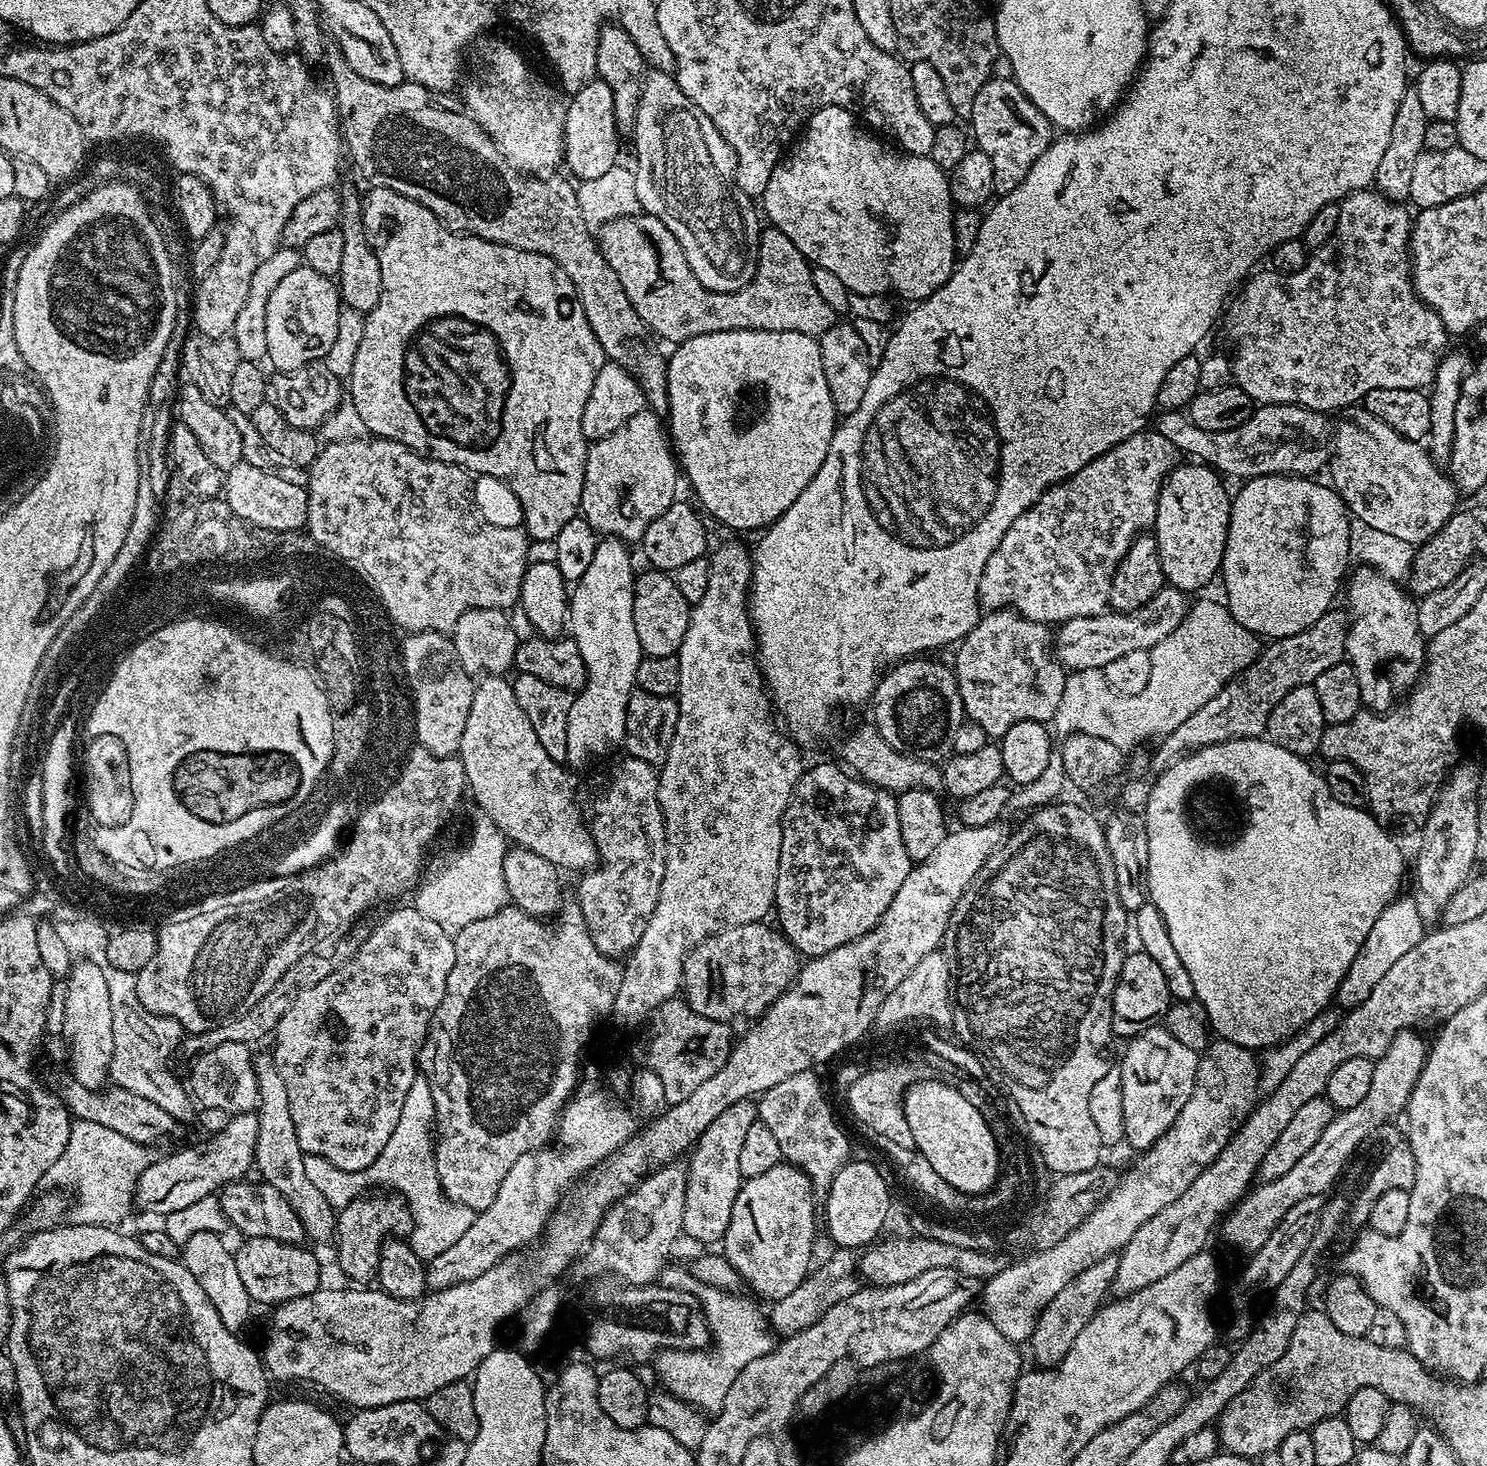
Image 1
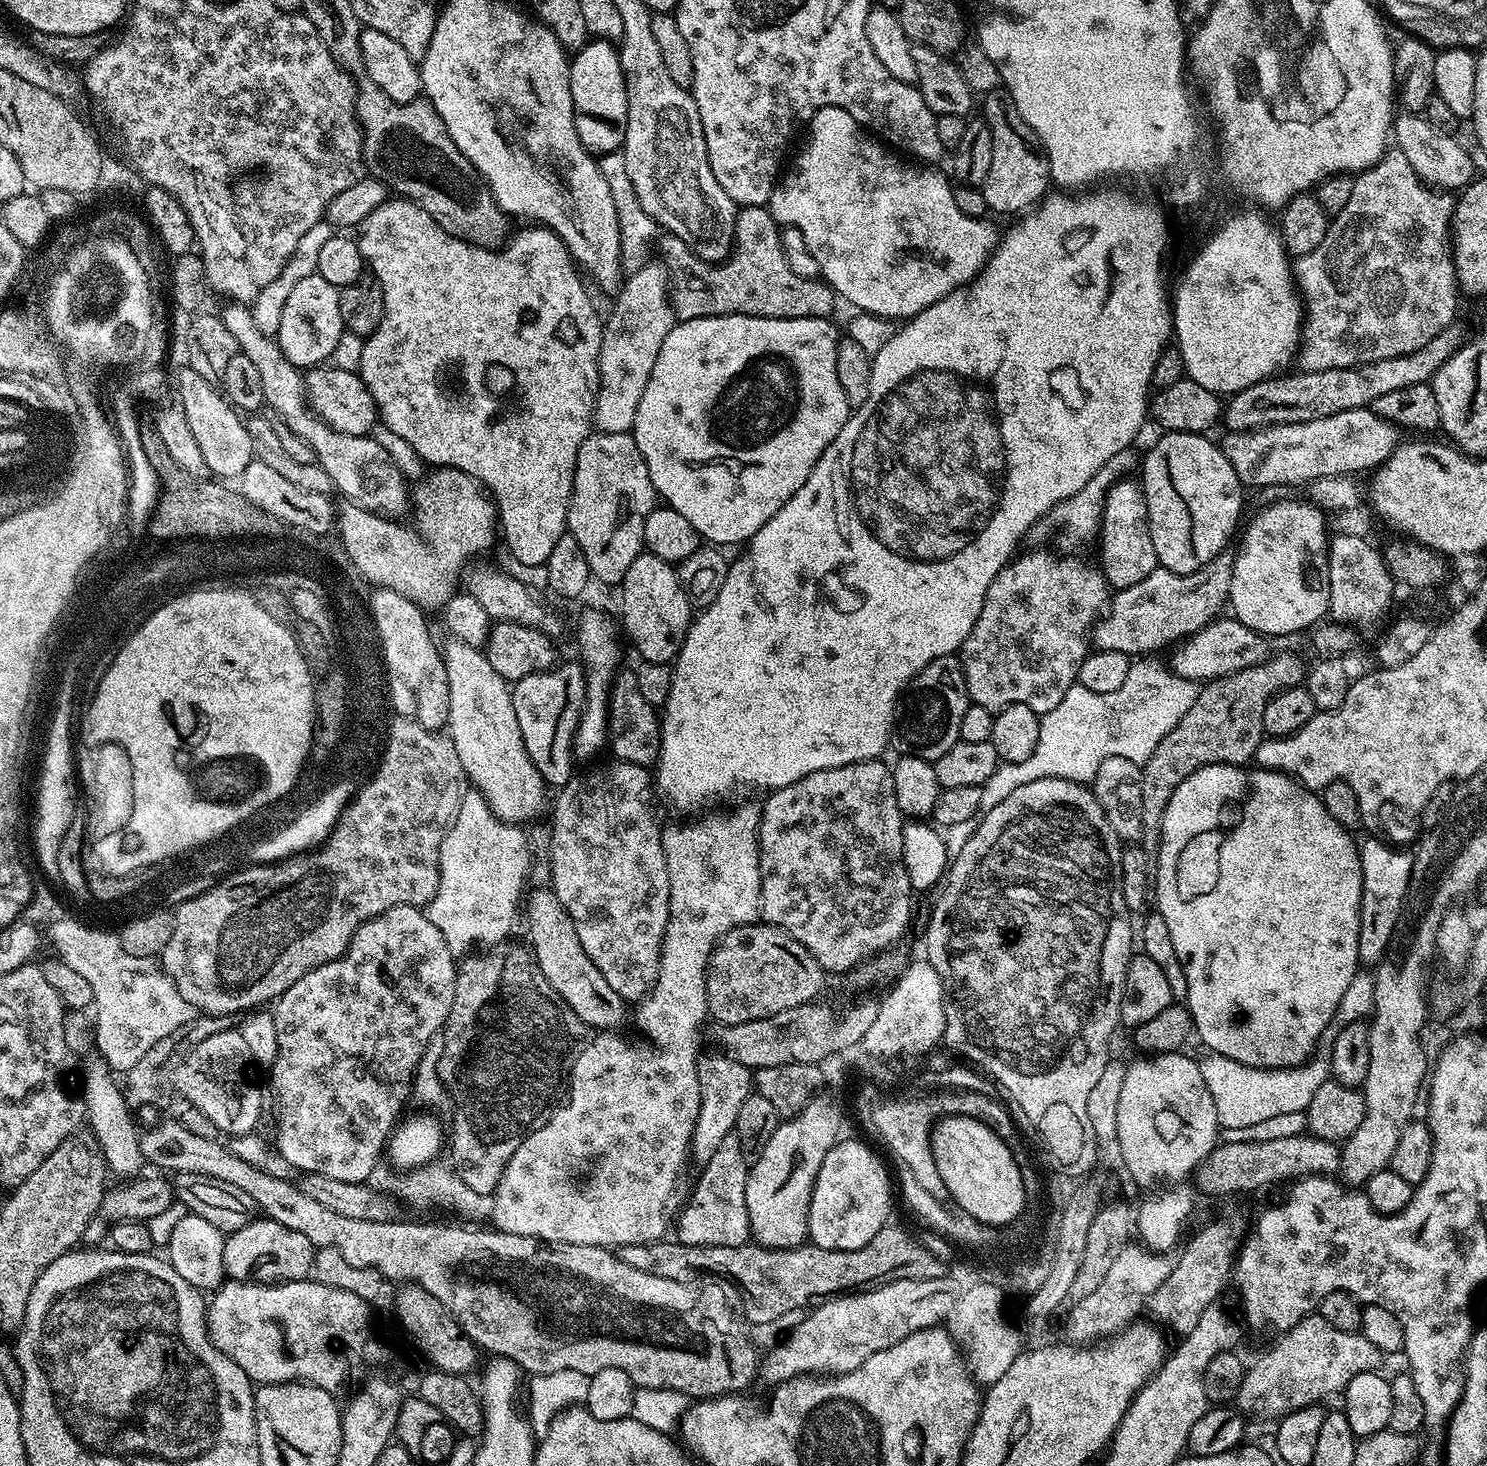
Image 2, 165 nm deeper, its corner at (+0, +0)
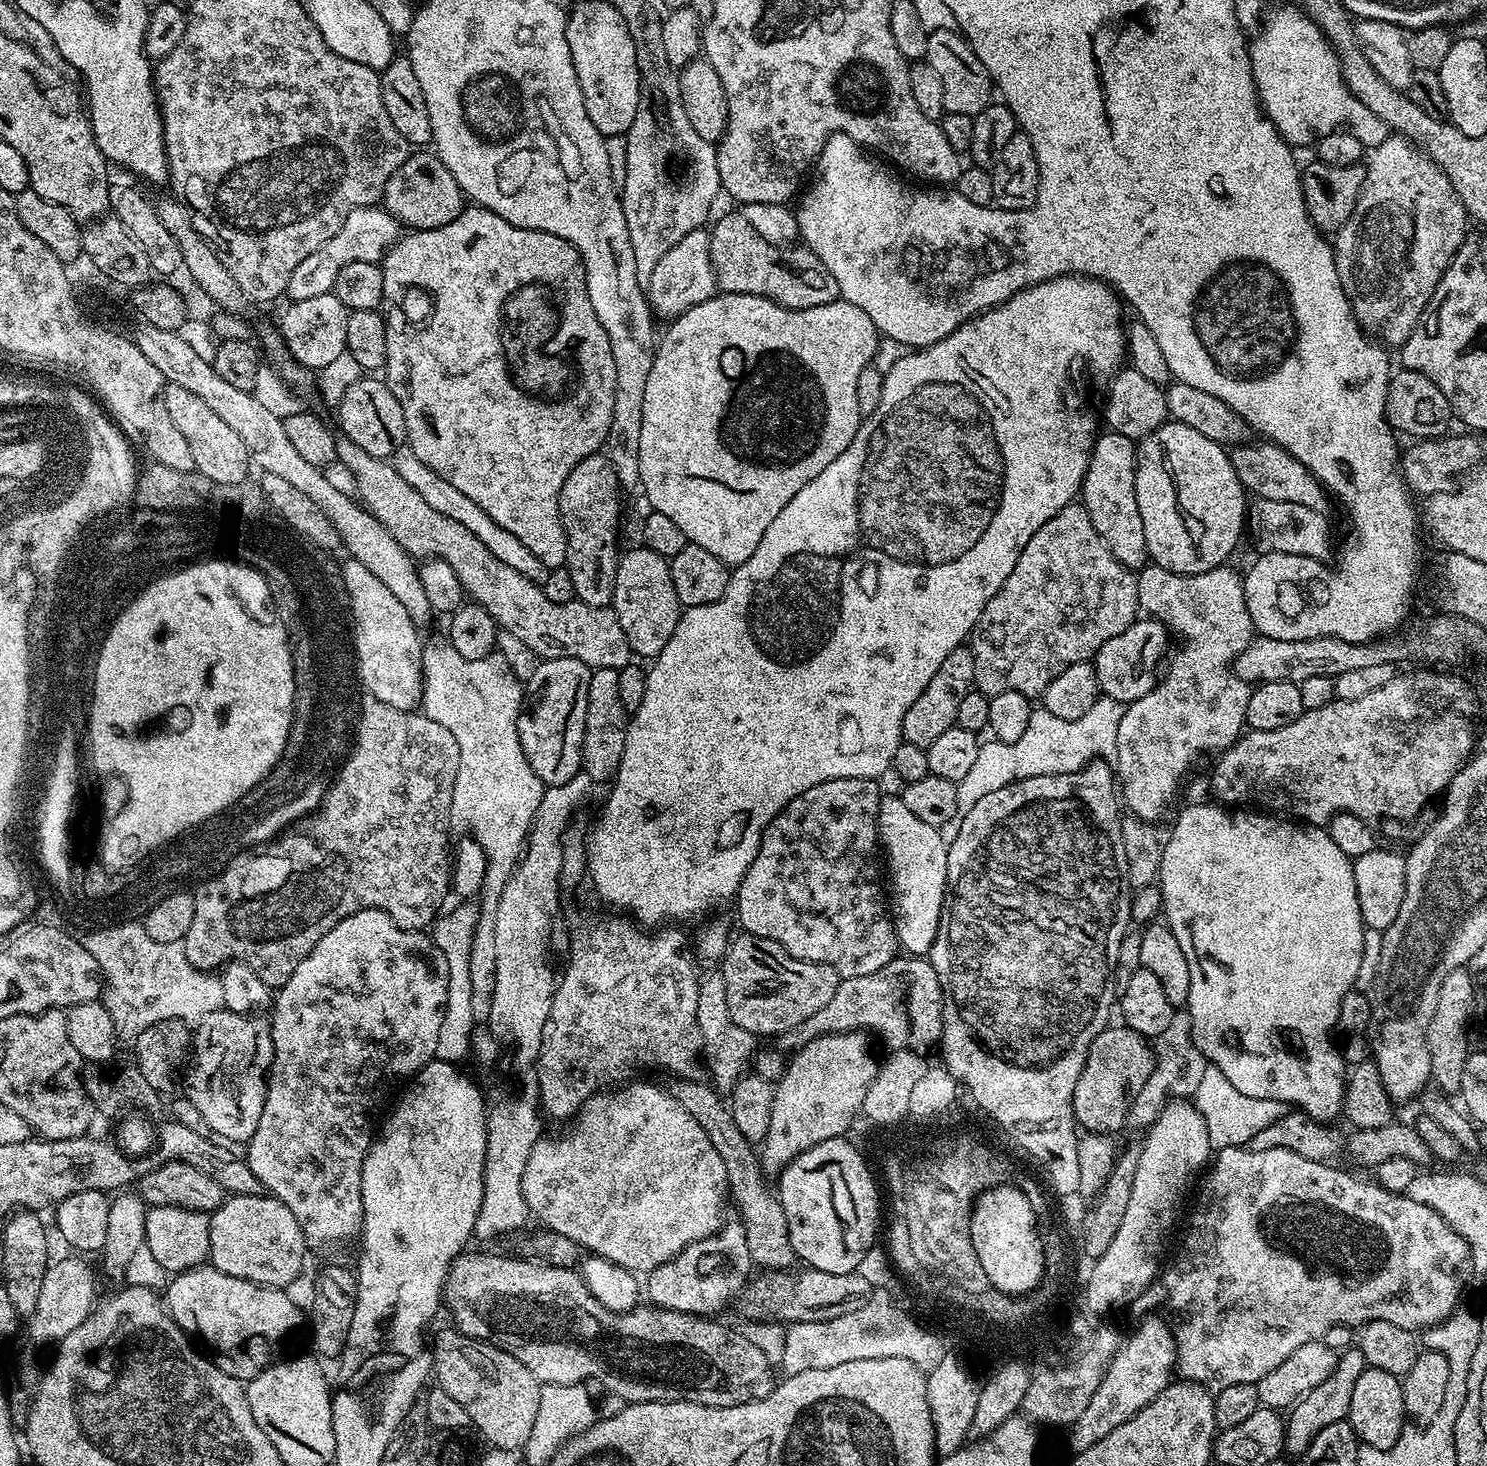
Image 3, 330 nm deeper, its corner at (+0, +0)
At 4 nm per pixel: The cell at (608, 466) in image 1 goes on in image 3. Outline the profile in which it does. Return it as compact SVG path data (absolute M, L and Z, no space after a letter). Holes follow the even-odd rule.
M604 454L582 458L570 470L570 478L566 478L560 491L560 521L568 539L566 567L570 582L574 582L575 599L586 606L607 608L612 602L618 559L616 543L620 540L620 495L618 474L614 474L614 466L610 466Z

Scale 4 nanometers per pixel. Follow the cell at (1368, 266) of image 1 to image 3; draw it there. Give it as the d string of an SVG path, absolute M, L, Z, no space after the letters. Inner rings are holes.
M1389 134L1379 146L1371 149L1366 156L1364 189L1360 191L1354 214L1346 218L1334 236L1340 285L1344 287L1360 327L1385 345L1404 344L1426 310L1446 266L1450 266L1464 237L1469 235L1468 224L1469 214L1454 186L1450 186L1450 178L1446 178L1444 171L1411 140Z

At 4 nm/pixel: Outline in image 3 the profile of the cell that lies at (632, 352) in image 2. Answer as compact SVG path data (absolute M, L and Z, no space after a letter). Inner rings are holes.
M695 228L678 242L678 246L670 246L658 266L654 266L654 274L646 281L646 295L653 313L657 317L665 316L671 322L677 316L706 302L717 295L716 275L710 258L710 235L704 228Z

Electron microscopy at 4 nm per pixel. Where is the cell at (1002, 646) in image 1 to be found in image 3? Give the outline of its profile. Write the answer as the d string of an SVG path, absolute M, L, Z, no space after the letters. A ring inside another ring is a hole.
M1073 502L1067 504L1062 510L1058 510L1058 514L1054 514L1054 518L1050 518L1050 522L1043 524L1038 530L1038 534L1034 534L1034 538L1030 538L1030 542L1026 542L1018 562L1014 562L1014 570L1010 570L1010 578L1006 578L1006 582L1002 582L998 594L994 594L994 598L990 598L990 602L986 602L975 628L972 630L970 647L974 654L975 687L989 698L994 694L1002 694L1006 690L1018 690L1018 694L1026 694L1029 698L1043 697L1046 686L1050 686L1050 682L1054 682L1054 678L1058 678L1058 674L1062 674L1062 670L1075 664L1091 661L1102 645L1110 642L1110 638L1122 634L1122 630L1126 630L1137 620L1140 599L1138 598L1136 578L1137 573L1133 569L1122 566L1122 562L1118 562L1118 558L1114 558L1114 554L1110 554L1106 542L1102 542L1098 530L1094 530L1094 522L1090 522L1090 514L1085 510L1083 503Z

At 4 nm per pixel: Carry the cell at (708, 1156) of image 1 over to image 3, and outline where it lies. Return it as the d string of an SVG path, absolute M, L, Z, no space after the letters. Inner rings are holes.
M732 1218L721 1224L714 1235L686 1246L673 1260L647 1273L646 1296L657 1308L716 1318L731 1300L733 1303L743 1292L752 1271L754 1265L750 1258L750 1245L746 1243L746 1230L739 1219Z

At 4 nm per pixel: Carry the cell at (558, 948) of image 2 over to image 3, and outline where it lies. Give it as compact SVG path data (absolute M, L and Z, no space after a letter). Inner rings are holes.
M669 1079L668 1092L688 1111L698 1126L706 1130L706 1138L714 1142L714 1150L722 1157L722 1166L726 1166L728 1191L736 1202L738 1219L746 1230L746 1243L750 1245L750 1258L753 1265L764 1270L788 1270L797 1263L796 1251L790 1246L790 1234L786 1226L786 1214L780 1205L779 1195L768 1192L766 1177L760 1167L757 1149L740 1131L732 1117L732 1109L725 1097L711 1083L700 1080ZM705 1083L705 1084L704 1084ZM761 1264L761 1265L760 1265Z

